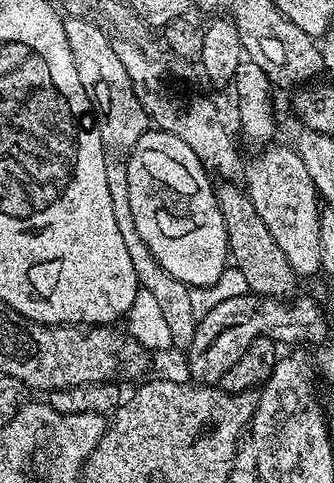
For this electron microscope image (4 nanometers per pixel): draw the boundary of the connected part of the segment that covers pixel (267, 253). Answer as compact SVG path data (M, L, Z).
M219 183L214 186L214 191L219 210L227 224L227 252L247 284L244 286L248 290L265 293L268 297L294 298L297 293L297 275L289 259L285 259L285 251L277 247L269 227L265 227L261 215L257 215L257 207L253 207L246 190L235 183Z

